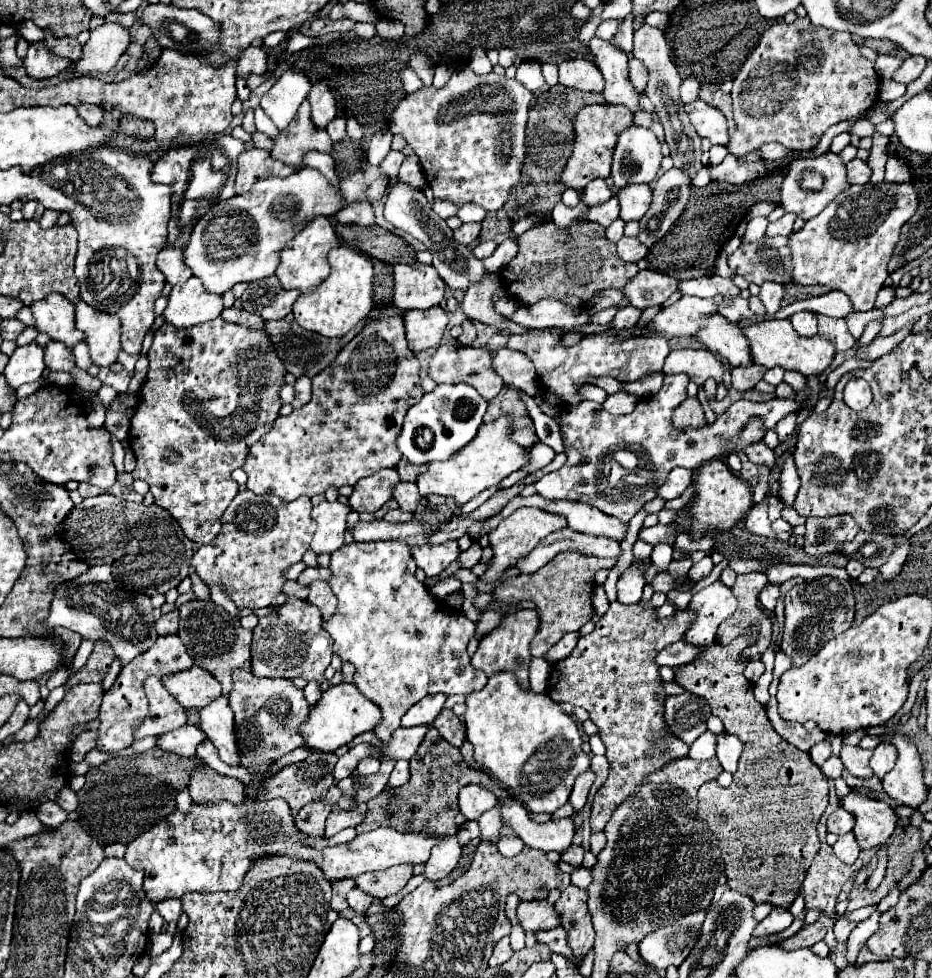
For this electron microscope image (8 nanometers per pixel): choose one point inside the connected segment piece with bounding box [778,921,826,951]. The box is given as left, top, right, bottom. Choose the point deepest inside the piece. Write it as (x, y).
(809, 934)

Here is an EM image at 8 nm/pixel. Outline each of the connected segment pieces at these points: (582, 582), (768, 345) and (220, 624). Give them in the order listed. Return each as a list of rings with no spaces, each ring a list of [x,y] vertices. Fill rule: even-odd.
[[[564,551],[532,575],[520,573],[516,577],[504,579],[502,583],[494,587],[492,603],[488,605],[486,611],[482,611],[480,619],[476,621],[476,637],[478,639],[486,637],[490,631],[494,631],[502,623],[506,615],[504,611],[500,611],[502,607],[520,605],[522,601],[532,601],[540,615],[540,629],[530,645],[530,651],[532,651],[532,657],[546,657],[548,649],[556,645],[566,633],[578,631],[586,621],[594,617],[594,609],[590,601],[590,595],[594,589],[594,573],[598,569],[612,569],[612,567],[614,567],[612,557],[600,559],[600,557],[588,557],[576,551]]]
[[[766,319],[748,327],[742,327],[744,337],[750,343],[750,355],[752,361],[764,367],[782,367],[790,371],[800,371],[802,375],[822,373],[830,367],[834,359],[834,345],[826,337],[798,337],[794,333],[794,327],[788,319]]]
[[[192,599],[180,607],[180,631],[178,637],[186,645],[188,653],[194,659],[194,665],[206,669],[216,681],[222,685],[222,695],[228,697],[232,693],[232,671],[242,667],[244,671],[252,671],[250,663],[250,641],[252,631],[244,629],[240,621],[228,615],[222,607],[214,605],[212,601]]]

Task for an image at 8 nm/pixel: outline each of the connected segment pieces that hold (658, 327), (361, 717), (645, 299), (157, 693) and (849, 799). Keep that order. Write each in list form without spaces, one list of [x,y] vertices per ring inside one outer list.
[[[682,297],[674,305],[660,309],[660,313],[652,319],[648,333],[662,335],[666,339],[694,335],[700,327],[700,317],[718,311],[718,305],[712,299],[700,297]]]
[[[340,683],[330,687],[320,701],[312,707],[308,721],[300,727],[300,731],[306,737],[306,745],[316,751],[336,751],[342,745],[348,745],[354,737],[374,731],[374,727],[380,723],[380,707],[364,699],[364,695],[356,689],[352,683]]]
[[[642,269],[624,287],[624,295],[636,309],[648,309],[654,305],[662,305],[676,289],[678,281],[674,277],[652,269]]]
[[[148,677],[144,681],[144,691],[150,701],[150,713],[142,725],[134,729],[134,739],[162,735],[186,723],[186,709],[180,707],[174,697],[170,697],[170,693],[160,683],[160,677]]]
[[[850,789],[850,793],[840,799],[840,807],[856,819],[852,833],[860,849],[880,847],[896,827],[894,809],[886,801],[868,797],[860,791]]]

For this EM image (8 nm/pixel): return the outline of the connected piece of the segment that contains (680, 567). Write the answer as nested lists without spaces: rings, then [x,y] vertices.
[[[680,559],[680,561],[672,561],[668,567],[668,573],[674,577],[684,577],[688,573],[688,569],[692,567],[690,559]]]

